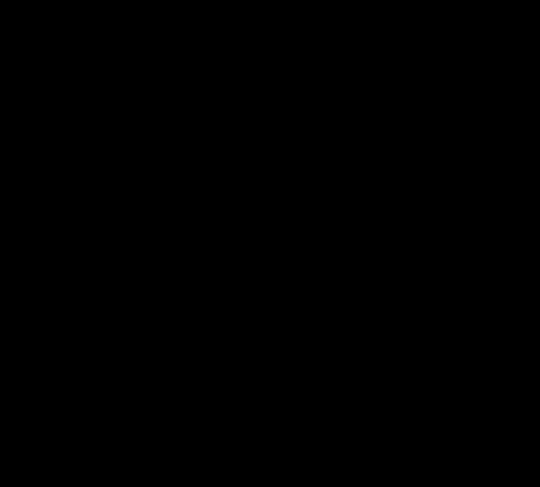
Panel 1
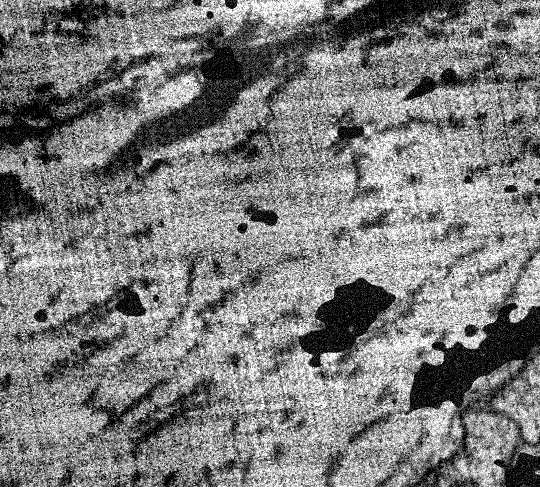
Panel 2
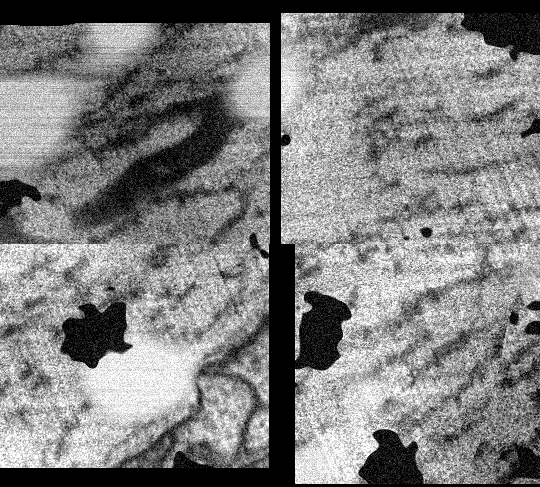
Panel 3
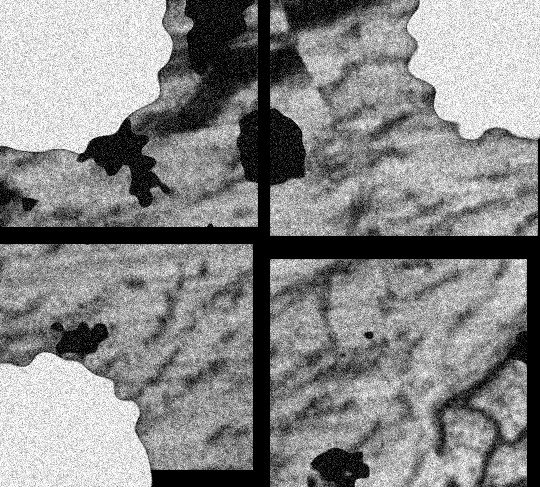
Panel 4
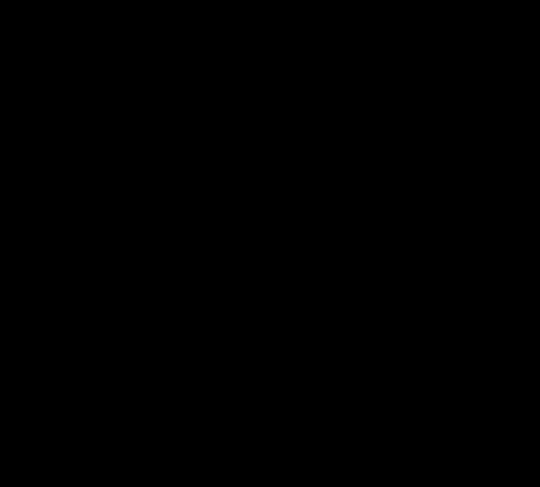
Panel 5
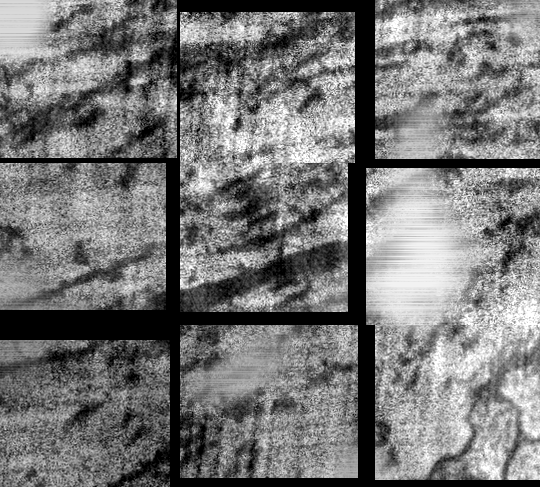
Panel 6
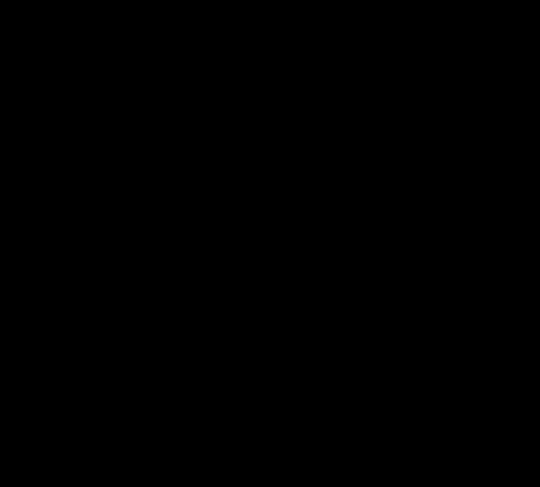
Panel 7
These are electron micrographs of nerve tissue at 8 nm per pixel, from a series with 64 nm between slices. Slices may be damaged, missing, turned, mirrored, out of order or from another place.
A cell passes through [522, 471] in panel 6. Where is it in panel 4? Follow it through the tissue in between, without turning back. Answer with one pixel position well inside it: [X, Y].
[509, 465]

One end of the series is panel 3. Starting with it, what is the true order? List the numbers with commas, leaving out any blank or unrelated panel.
3, 2, 4, 6

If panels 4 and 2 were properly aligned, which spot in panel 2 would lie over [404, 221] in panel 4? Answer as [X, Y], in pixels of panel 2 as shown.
[414, 246]

